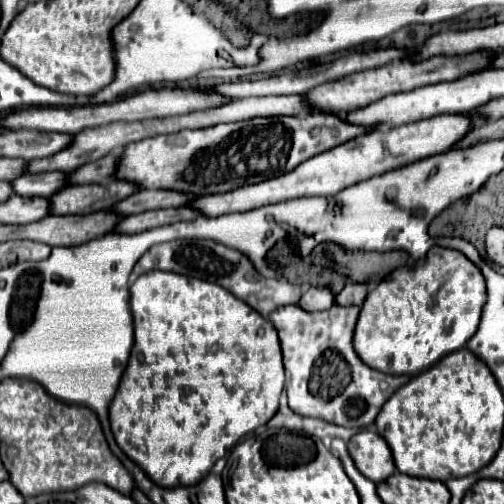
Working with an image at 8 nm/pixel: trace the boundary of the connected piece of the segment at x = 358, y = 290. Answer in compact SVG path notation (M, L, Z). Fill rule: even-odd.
M346 283L336 295L336 305L362 305L366 299L366 287L360 283Z

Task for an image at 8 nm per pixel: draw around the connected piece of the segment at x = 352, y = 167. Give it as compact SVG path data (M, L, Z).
M438 115L426 121L418 123L406 123L402 127L390 127L390 129L376 129L372 133L360 135L358 139L350 139L350 143L342 143L342 147L334 147L326 151L326 155L314 155L314 159L308 159L306 163L300 163L294 171L266 179L258 185L246 185L238 187L236 191L228 191L222 195L206 195L200 199L194 199L194 203L188 203L188 207L194 207L202 211L204 217L220 217L224 213L244 213L250 209L258 209L270 203L280 203L296 197L310 197L310 195L336 195L338 191L346 189L348 185L354 185L362 179L374 177L378 173L386 173L394 167L402 167L406 163L412 163L416 159L444 153L448 151L458 139L462 139L472 119L466 115Z

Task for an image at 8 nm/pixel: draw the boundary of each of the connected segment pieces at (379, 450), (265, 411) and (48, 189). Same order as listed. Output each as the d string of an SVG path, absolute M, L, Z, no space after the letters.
M360 431L348 441L348 453L356 469L374 483L382 483L396 471L388 443L374 431Z
M170 271L140 275L130 287L130 311L134 317L134 345L120 387L110 403L114 439L160 487L200 483L242 435L266 425L278 409L284 367L276 329L224 287Z
M52 171L52 173L38 173L38 175L22 175L10 183L16 195L28 197L50 197L58 189L66 185L66 173Z

